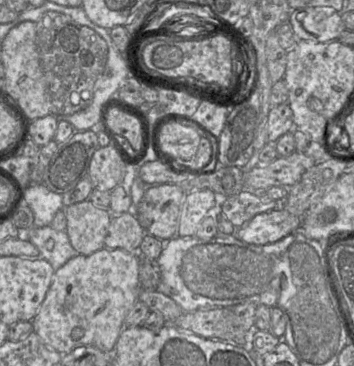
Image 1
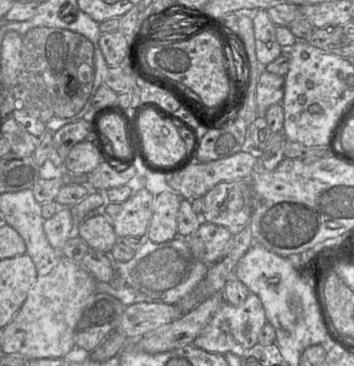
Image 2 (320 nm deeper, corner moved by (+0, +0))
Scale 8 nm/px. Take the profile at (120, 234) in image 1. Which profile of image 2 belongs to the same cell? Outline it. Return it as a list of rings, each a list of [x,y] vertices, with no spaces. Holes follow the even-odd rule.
[[[105,215],[86,217],[75,228],[76,235],[80,236],[89,246],[110,253],[119,241],[110,220]]]

